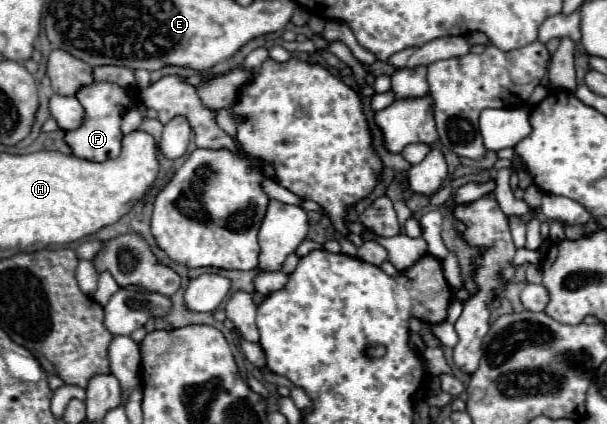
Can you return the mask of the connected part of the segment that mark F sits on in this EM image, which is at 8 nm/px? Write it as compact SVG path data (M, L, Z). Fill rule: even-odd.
M88 84L76 92L76 98L84 108L84 120L76 130L64 132L64 142L70 146L72 154L82 160L94 162L118 156L118 152L122 150L122 136L124 136L122 120L128 110L134 110L138 106L140 102L138 94L134 92L134 96L130 96L130 92L126 92L126 88L118 88L118 84Z

